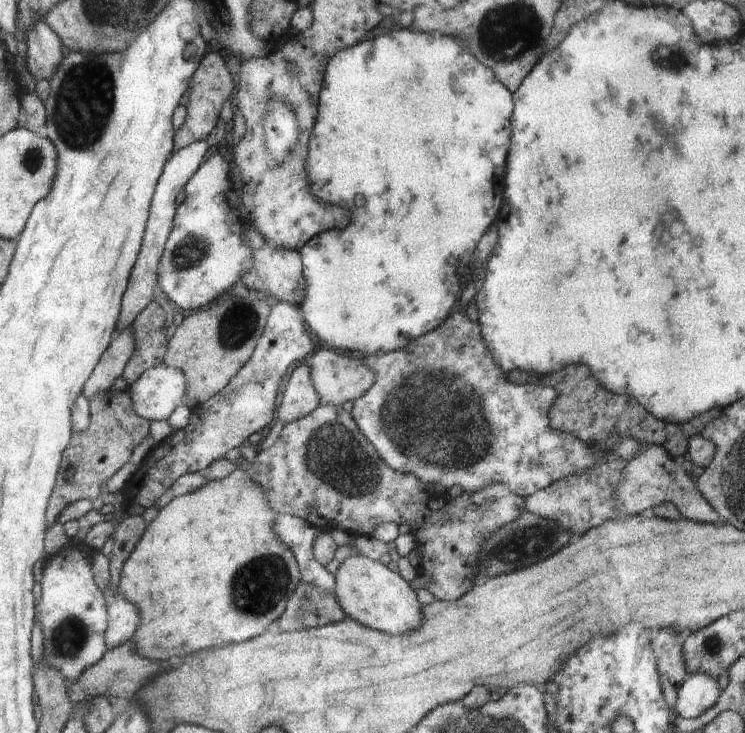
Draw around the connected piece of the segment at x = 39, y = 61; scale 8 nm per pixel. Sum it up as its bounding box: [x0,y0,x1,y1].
[27,20,68,80]

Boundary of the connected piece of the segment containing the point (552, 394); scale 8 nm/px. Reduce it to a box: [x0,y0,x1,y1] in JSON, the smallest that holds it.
[351,312,641,498]

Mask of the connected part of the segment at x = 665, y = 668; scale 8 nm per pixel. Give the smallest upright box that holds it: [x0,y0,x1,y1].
[650,628,689,707]

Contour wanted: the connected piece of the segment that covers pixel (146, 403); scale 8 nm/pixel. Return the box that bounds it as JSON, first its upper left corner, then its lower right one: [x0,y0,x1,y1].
[132,364,187,420]

